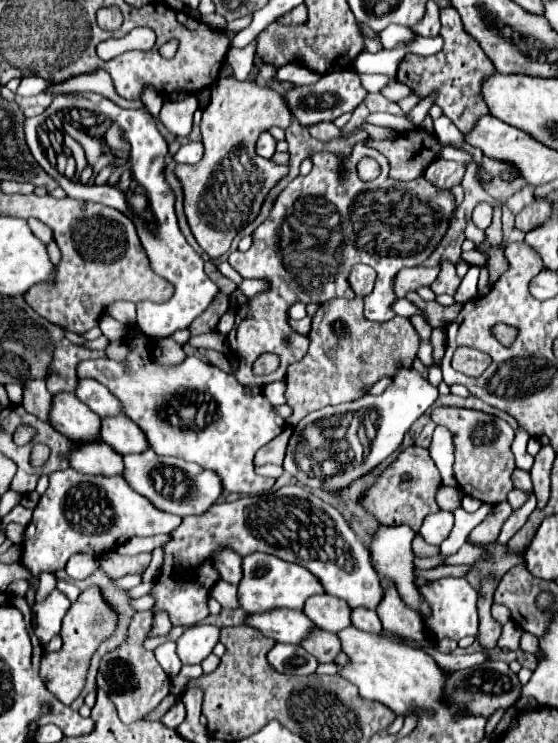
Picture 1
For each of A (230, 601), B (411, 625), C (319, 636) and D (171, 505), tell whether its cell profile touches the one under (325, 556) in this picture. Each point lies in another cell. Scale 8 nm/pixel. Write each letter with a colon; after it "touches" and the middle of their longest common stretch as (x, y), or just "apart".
A: touches (213, 585)
B: touches (379, 600)
C: apart
D: touches (199, 514)

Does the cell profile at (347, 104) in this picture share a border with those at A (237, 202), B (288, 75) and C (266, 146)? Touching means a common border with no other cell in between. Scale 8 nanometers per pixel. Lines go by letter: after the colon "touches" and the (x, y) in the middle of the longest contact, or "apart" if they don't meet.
A: touches (287, 105)
B: touches (310, 83)
C: apart

